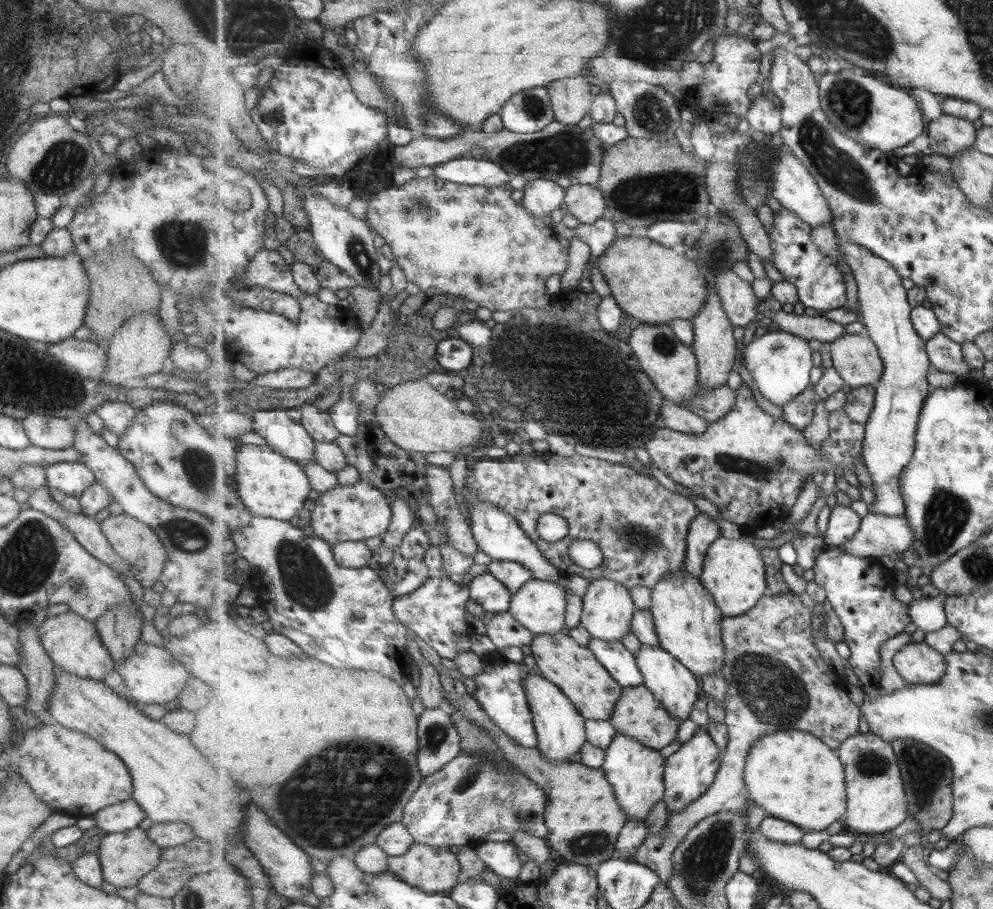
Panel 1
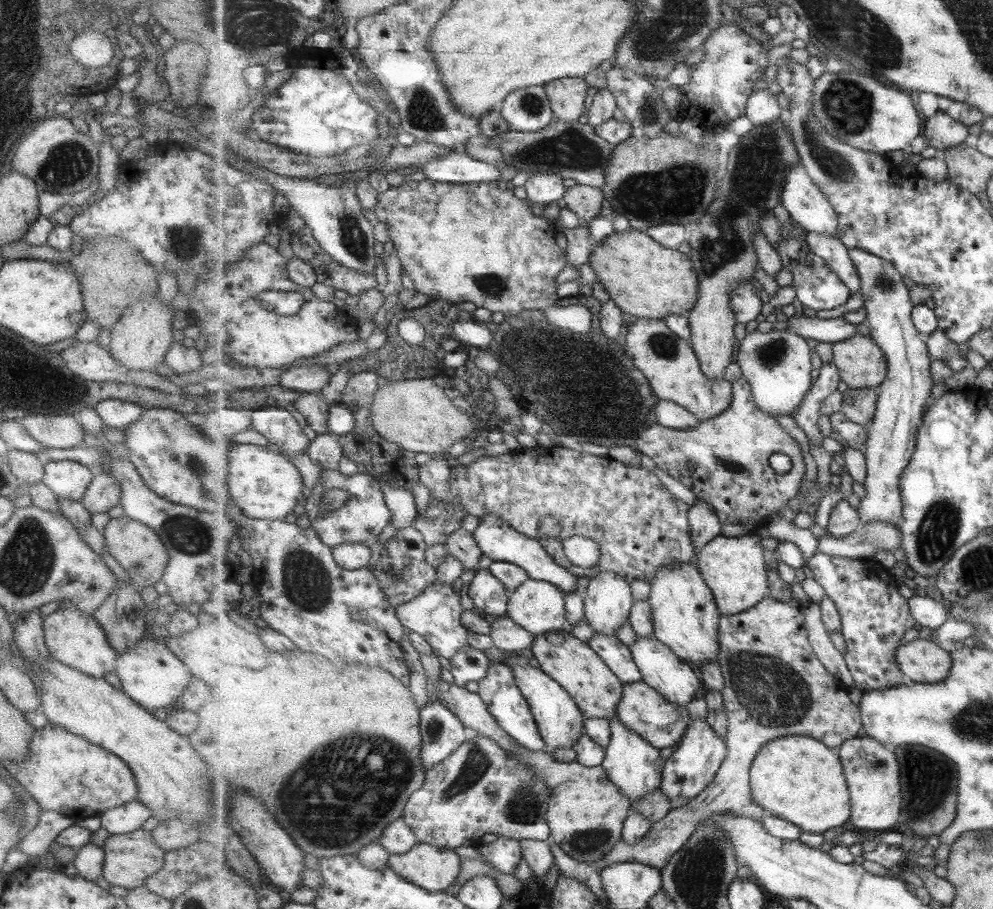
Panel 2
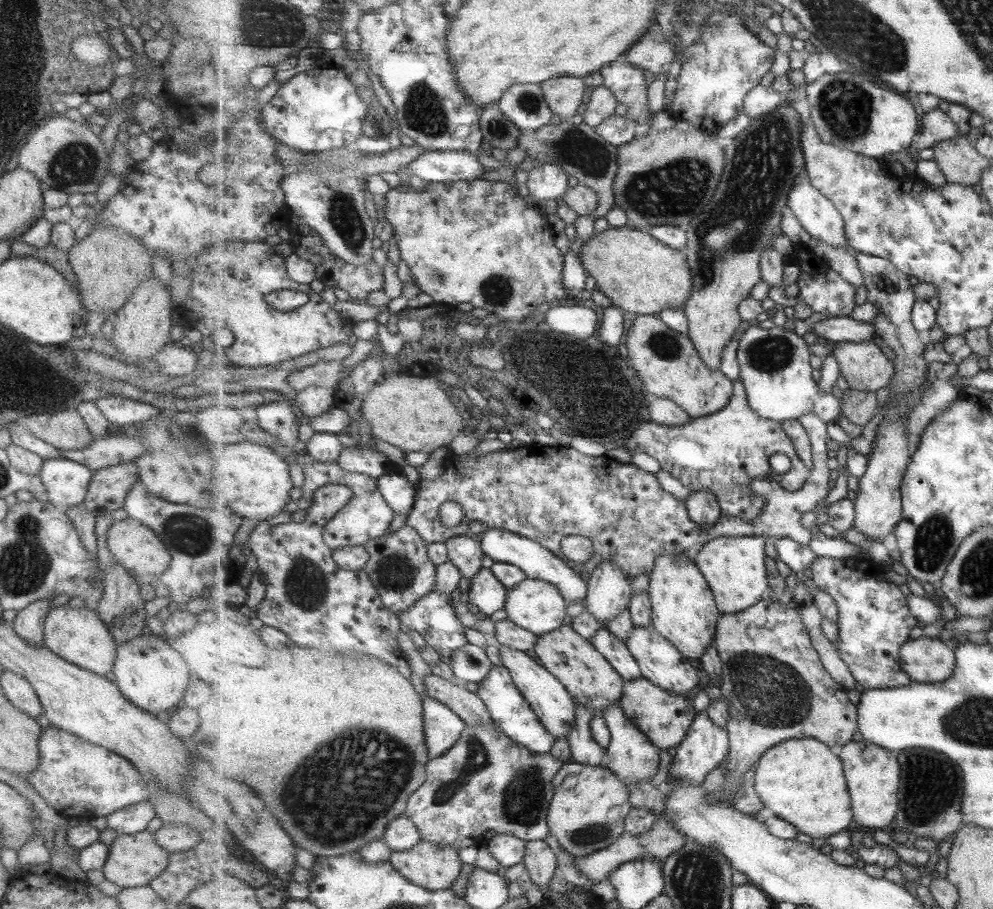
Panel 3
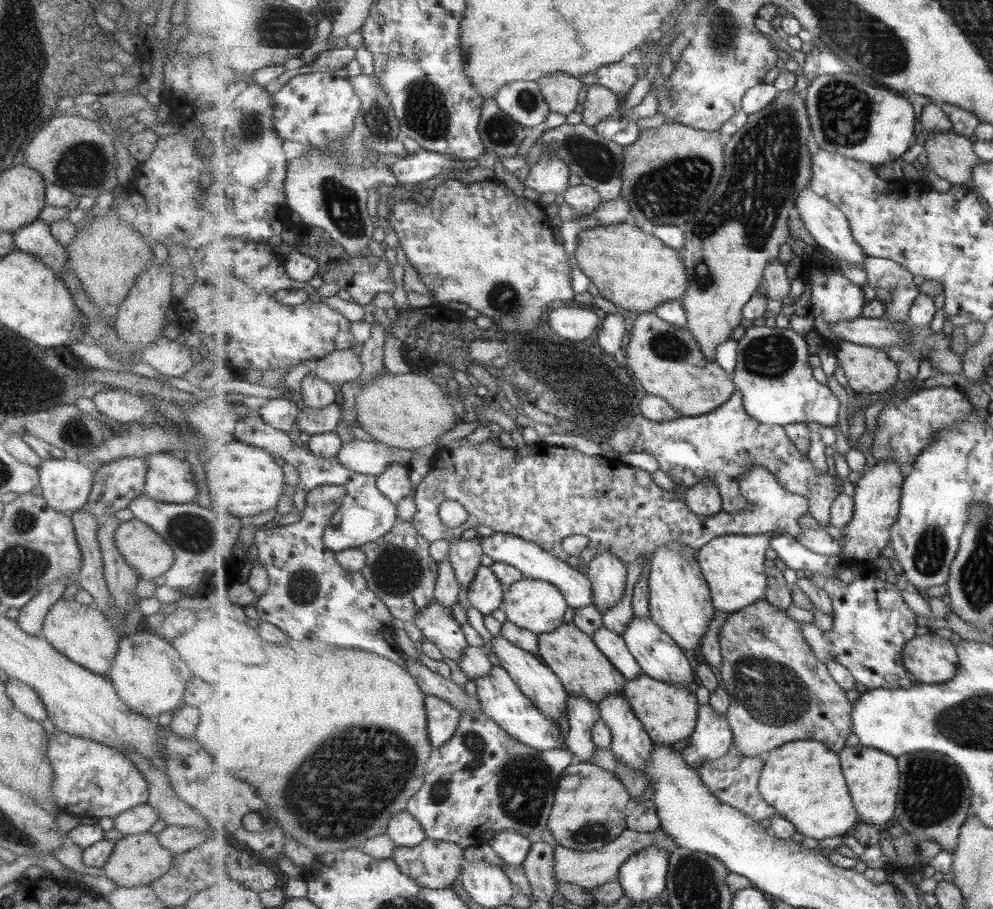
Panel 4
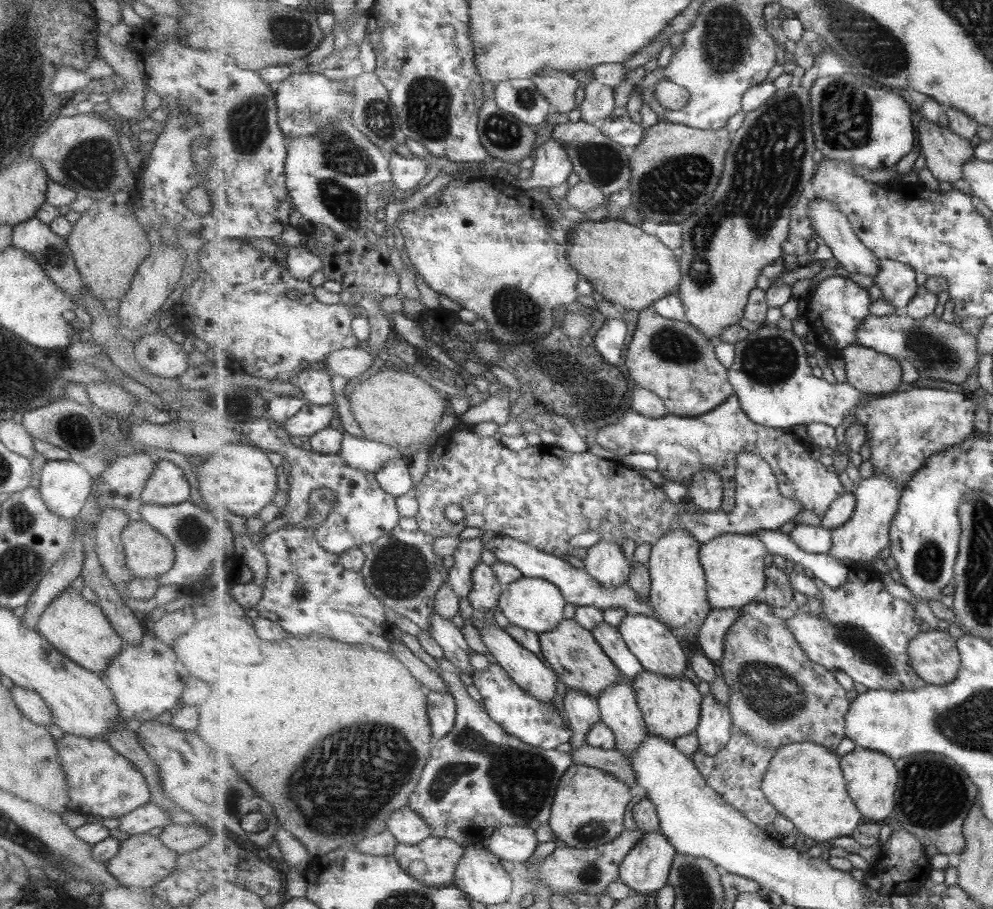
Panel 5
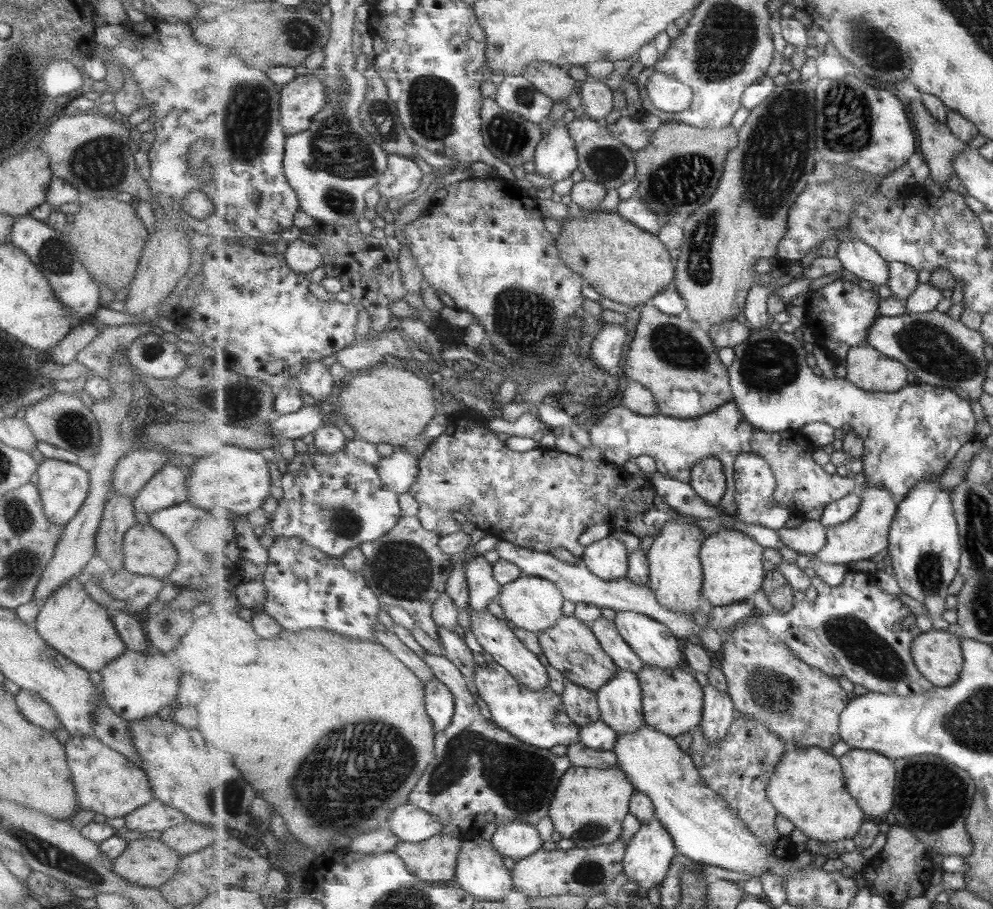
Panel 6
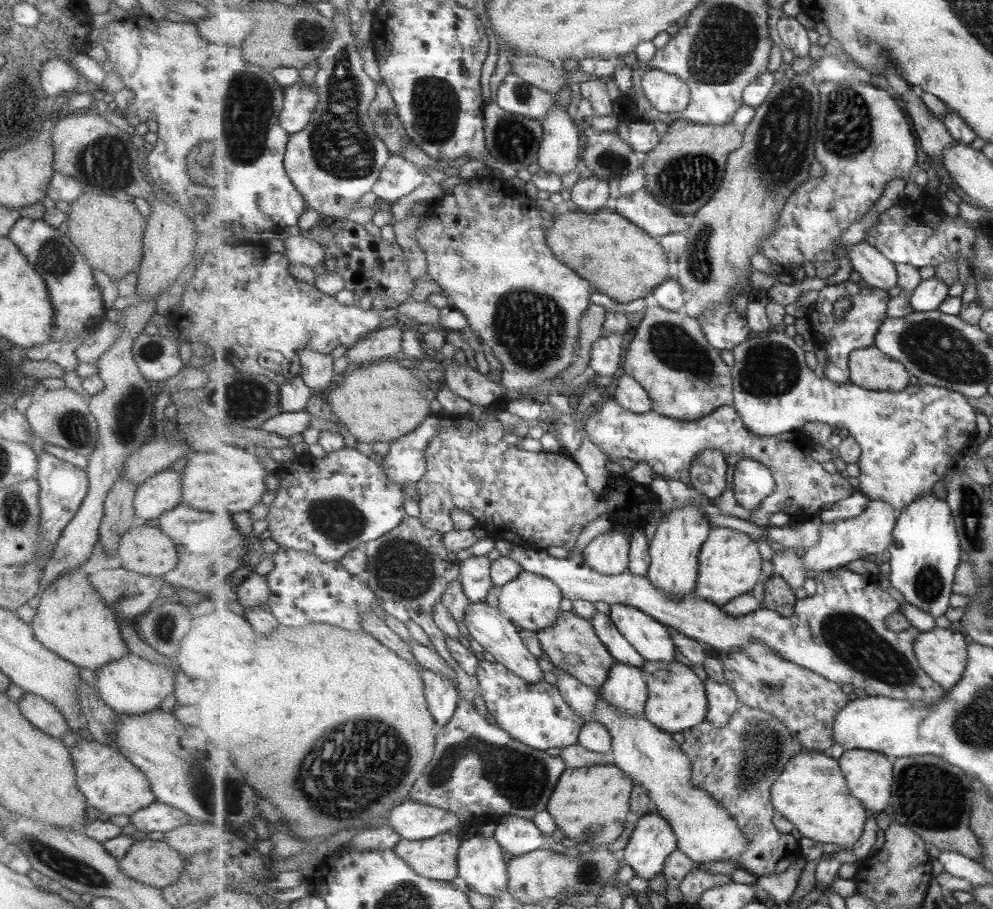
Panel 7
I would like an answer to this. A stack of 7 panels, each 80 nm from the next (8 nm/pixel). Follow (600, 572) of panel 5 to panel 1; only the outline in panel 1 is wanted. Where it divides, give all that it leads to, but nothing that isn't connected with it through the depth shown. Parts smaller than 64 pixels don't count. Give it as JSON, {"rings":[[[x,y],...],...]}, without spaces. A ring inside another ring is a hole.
{"rings":[[[601,578],[590,583],[587,596],[583,597],[584,611],[581,624],[591,633],[592,638],[603,639],[605,642],[623,640],[629,632],[632,632],[632,622],[637,606],[632,592],[622,583],[615,582],[611,578]]]}

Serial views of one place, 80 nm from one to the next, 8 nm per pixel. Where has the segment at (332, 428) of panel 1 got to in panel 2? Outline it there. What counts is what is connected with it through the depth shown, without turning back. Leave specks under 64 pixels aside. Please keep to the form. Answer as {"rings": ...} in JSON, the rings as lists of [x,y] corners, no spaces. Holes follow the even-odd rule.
{"rings":[[[307,393],[297,399],[295,408],[306,419],[306,424],[316,435],[331,433],[329,415],[331,405],[327,405],[319,393]]]}

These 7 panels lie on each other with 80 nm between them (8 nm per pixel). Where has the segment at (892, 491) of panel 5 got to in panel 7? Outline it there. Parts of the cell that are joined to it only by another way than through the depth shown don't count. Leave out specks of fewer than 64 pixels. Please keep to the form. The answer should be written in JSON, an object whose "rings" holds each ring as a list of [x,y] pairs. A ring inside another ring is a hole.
{"rings":[[[870,500],[865,512],[848,521],[824,522],[821,529],[821,540],[805,550],[803,560],[807,570],[831,571],[845,566],[855,560],[866,559],[871,554],[889,549],[894,541],[894,528],[898,522],[897,510],[891,503],[884,500]]]}

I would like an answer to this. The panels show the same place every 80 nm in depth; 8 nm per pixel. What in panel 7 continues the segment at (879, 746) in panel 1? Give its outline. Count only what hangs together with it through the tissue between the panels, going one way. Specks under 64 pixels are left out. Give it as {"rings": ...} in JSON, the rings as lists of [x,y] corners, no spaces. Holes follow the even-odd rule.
{"rings":[[[845,750],[839,758],[843,774],[855,798],[868,812],[883,812],[891,802],[893,759],[879,751]]]}

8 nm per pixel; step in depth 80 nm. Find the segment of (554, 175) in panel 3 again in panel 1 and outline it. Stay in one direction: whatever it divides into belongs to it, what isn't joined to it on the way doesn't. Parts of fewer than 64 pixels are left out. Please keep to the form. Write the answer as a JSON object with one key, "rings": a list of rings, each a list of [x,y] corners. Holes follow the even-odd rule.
{"rings":[[[547,178],[526,182],[521,203],[533,218],[549,222],[551,212],[559,210],[566,197],[566,189]]]}

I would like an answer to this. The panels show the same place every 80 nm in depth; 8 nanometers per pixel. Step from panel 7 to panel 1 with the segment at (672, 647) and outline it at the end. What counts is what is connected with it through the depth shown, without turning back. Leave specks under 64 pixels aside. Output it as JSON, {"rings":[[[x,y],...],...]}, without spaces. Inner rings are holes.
{"rings":[[[642,644],[636,656],[639,668],[644,674],[644,685],[649,687],[655,698],[662,702],[673,718],[685,722],[691,716],[695,702],[699,700],[699,682],[696,676],[660,645],[645,646]]]}

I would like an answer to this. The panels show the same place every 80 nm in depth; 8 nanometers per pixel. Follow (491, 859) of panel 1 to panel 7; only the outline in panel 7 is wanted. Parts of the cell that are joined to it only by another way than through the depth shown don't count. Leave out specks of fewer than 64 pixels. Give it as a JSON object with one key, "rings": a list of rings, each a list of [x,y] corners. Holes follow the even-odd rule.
{"rings":[[[513,814],[497,823],[494,838],[514,857],[536,852],[547,842],[547,836],[541,834],[535,822]]]}

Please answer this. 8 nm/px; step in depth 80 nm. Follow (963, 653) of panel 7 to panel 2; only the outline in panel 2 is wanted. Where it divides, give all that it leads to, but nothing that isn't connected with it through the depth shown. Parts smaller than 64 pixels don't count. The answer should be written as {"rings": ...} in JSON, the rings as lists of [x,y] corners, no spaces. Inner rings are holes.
{"rings":[[[918,638],[899,646],[896,661],[909,683],[920,686],[945,680],[953,666],[950,652],[932,640]]]}

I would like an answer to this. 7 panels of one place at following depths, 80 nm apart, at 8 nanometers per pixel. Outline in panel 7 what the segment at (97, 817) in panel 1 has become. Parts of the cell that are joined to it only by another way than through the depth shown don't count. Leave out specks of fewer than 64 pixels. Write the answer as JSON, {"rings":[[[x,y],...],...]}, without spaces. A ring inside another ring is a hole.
{"rings":[[[153,802],[149,806],[133,812],[128,818],[131,820],[133,828],[145,834],[169,831],[187,821],[187,817],[181,810],[159,802]]]}

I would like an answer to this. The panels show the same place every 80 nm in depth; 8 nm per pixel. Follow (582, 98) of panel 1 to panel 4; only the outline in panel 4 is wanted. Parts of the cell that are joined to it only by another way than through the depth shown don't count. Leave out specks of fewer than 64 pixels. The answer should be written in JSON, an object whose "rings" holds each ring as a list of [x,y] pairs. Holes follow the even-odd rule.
{"rings":[[[555,73],[537,82],[551,111],[565,117],[575,112],[581,90],[583,90],[583,82],[579,78],[568,73]]]}

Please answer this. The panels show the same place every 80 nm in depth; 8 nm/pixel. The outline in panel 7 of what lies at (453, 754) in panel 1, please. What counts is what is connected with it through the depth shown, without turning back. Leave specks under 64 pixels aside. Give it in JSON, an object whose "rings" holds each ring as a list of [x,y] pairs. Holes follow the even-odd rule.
{"rings":[[[425,668],[422,671],[426,686],[426,699],[430,703],[430,711],[442,728],[451,722],[460,701],[460,690],[455,681],[433,670]]]}

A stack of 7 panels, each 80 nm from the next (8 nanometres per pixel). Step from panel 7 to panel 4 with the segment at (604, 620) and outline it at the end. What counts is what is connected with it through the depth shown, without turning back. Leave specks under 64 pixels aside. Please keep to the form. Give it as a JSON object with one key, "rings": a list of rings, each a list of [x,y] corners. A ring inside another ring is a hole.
{"rings":[[[603,627],[592,637],[603,654],[607,655],[607,658],[614,663],[615,668],[618,668],[628,680],[635,680],[643,675],[642,666],[629,650],[622,635]]]}

